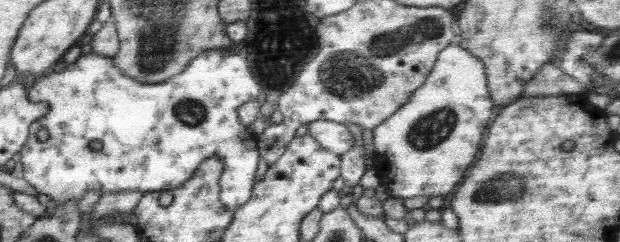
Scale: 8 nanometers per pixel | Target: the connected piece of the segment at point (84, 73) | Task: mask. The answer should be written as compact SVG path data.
M206 51L198 55L196 59L192 61L185 68L185 71L178 76L174 76L170 80L166 80L155 84L146 84L138 81L136 78L125 76L121 69L116 67L112 57L106 57L102 54L91 52L89 54L82 54L69 64L60 73L49 73L45 77L39 78L32 83L32 87L29 89L30 99L34 103L40 103L40 101L47 101L50 105L49 112L35 121L31 129L31 134L28 143L21 151L24 165L24 178L37 189L39 193L49 195L52 199L52 206L66 205L67 201L75 199L76 201L84 197L84 193L88 193L90 189L94 191L100 191L100 193L110 193L115 190L137 189L142 192L161 192L163 190L171 191L176 187L184 184L185 181L192 179L194 173L198 167L206 159L212 156L220 156L225 159L223 163L224 171L222 172L220 179L221 193L220 200L226 205L226 207L232 211L247 203L250 199L250 187L254 185L254 175L256 175L256 167L260 161L261 153L258 153L260 147L256 147L256 143L252 143L252 149L248 149L248 143L242 143L244 139L250 137L248 133L248 127L241 124L240 120L240 107L248 103L250 100L256 100L258 93L260 93L261 82L256 80L253 76L252 67L250 67L246 57L240 57L236 55L234 51Z

